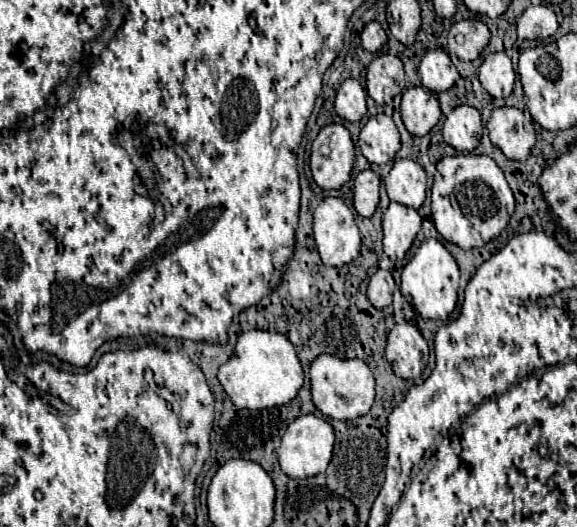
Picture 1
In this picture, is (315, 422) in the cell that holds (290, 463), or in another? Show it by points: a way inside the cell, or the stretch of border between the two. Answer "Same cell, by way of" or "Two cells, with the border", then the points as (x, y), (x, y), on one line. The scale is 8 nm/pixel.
Same cell, by way of (307, 447)

